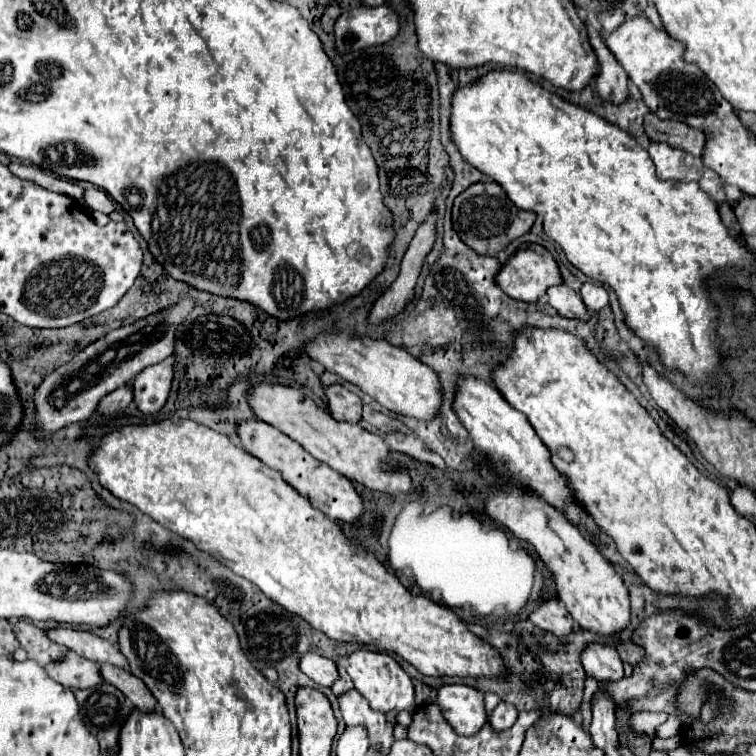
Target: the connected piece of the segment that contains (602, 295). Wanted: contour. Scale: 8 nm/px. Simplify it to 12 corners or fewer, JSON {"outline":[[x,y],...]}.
{"outline":[[594,283],[582,285],[582,299],[590,313],[608,303],[604,287]]}

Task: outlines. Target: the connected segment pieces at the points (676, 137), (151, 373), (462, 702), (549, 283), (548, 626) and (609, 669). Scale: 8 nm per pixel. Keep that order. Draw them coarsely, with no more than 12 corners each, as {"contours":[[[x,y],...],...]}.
{"contours":[[[646,115],[644,131],[698,157],[706,145],[702,129]],[[174,355],[136,375],[134,399],[142,413],[164,407]],[[444,685],[438,705],[462,735],[488,721],[484,693],[468,685]],[[520,249],[498,273],[516,301],[534,303],[562,285],[554,257]],[[556,597],[540,599],[528,619],[556,637],[574,629],[574,619]],[[588,643],[582,665],[600,683],[624,677],[614,645]]]}

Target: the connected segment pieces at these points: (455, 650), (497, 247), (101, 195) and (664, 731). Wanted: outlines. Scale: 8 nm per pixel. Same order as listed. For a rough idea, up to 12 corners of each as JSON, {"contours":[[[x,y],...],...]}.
{"contours":[[[264,421],[124,425],[114,497],[334,641],[506,675],[334,523],[362,499]],[[478,181],[452,205],[452,227],[478,255],[498,255],[536,213],[496,181]],[[98,187],[86,189],[84,205],[106,215],[114,201]],[[676,717],[658,725],[656,737],[674,737],[680,729]]]}

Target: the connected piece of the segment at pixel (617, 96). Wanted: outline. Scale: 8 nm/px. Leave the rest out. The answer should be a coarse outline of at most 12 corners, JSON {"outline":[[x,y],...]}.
{"outline":[[588,21],[598,57],[598,93],[612,103],[628,97],[626,71]]}

